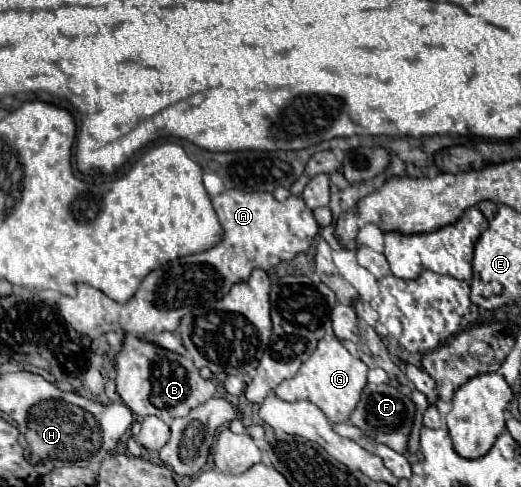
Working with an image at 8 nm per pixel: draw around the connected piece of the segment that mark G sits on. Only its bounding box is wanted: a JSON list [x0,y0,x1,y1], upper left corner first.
[275,339,367,423]

